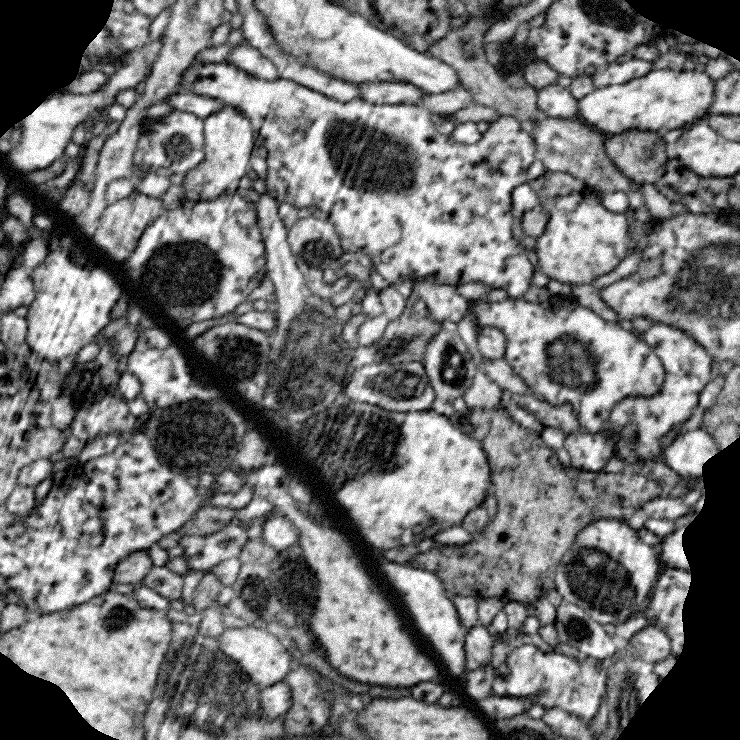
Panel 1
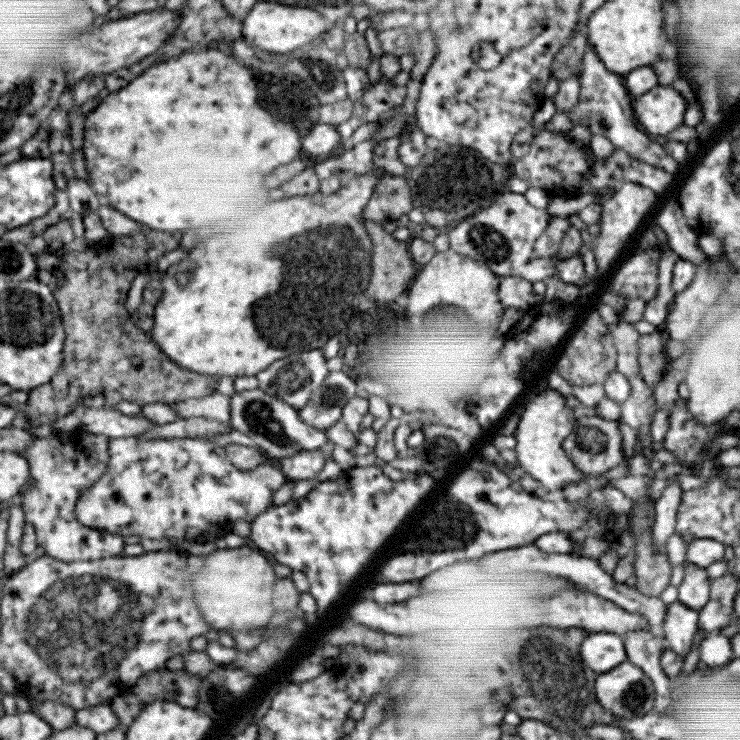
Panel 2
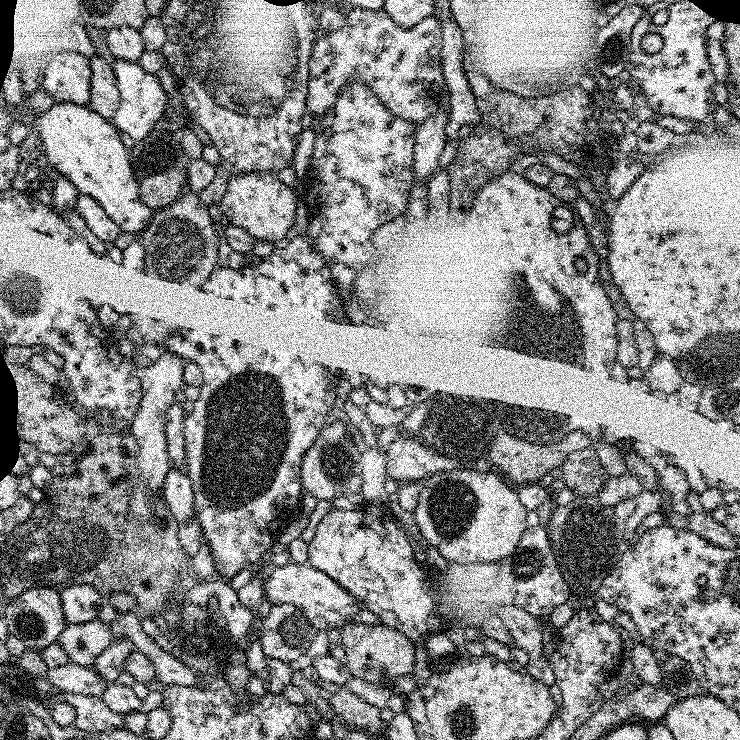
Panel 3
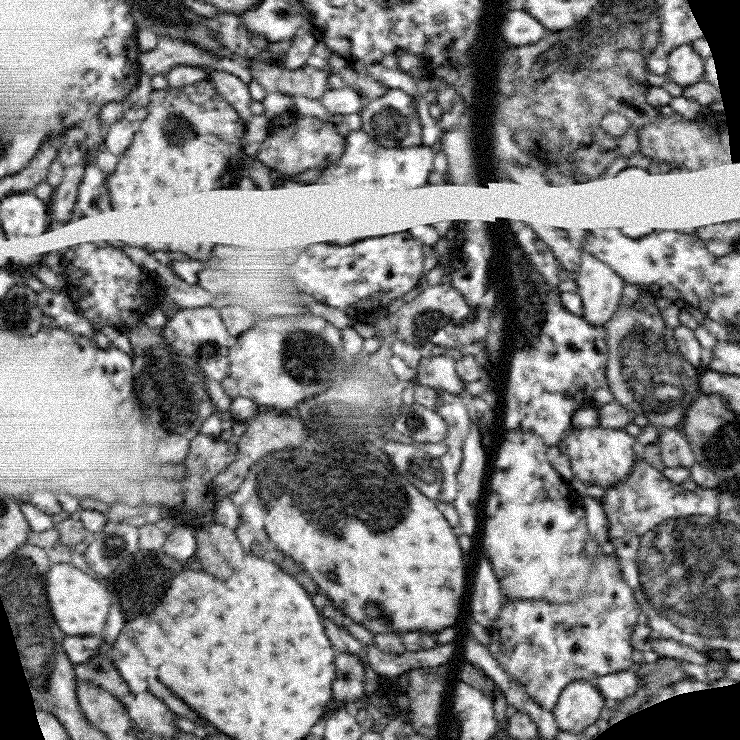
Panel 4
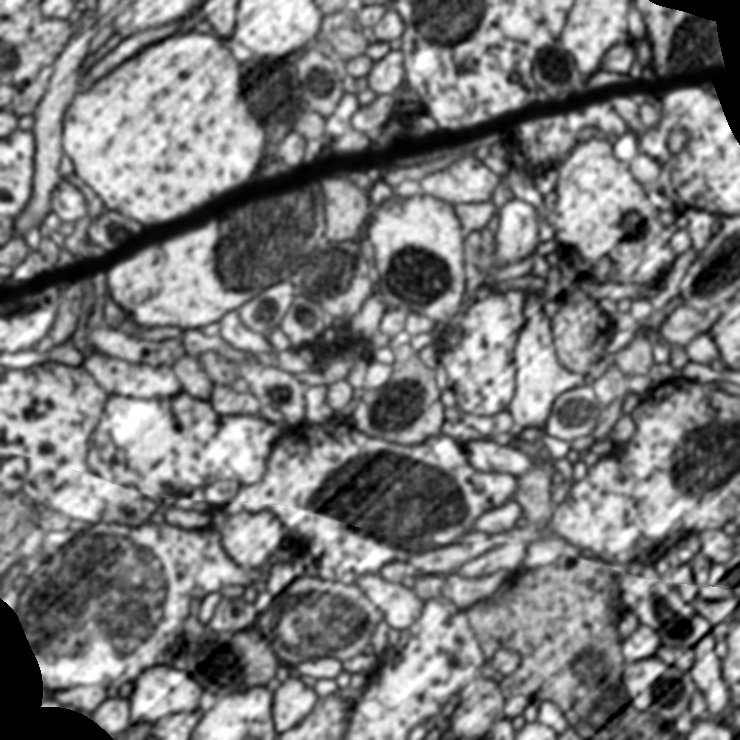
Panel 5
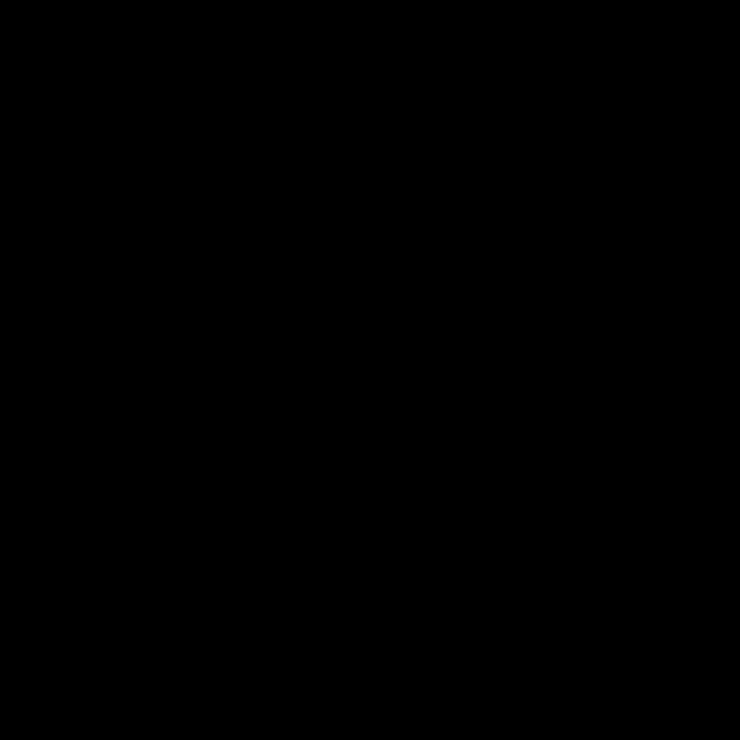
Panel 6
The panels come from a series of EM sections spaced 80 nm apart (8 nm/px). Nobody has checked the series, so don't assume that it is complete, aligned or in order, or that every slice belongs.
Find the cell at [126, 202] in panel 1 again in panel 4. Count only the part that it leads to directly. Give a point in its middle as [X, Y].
[296, 143]

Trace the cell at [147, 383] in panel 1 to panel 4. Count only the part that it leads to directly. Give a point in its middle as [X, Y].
[199, 332]

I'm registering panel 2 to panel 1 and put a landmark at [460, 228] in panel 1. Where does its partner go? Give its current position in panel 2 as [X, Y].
[343, 542]

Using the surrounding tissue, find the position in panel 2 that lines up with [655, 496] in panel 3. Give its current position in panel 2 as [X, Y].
[392, 127]

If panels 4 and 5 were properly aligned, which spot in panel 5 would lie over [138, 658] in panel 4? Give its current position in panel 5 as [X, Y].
[200, 59]

